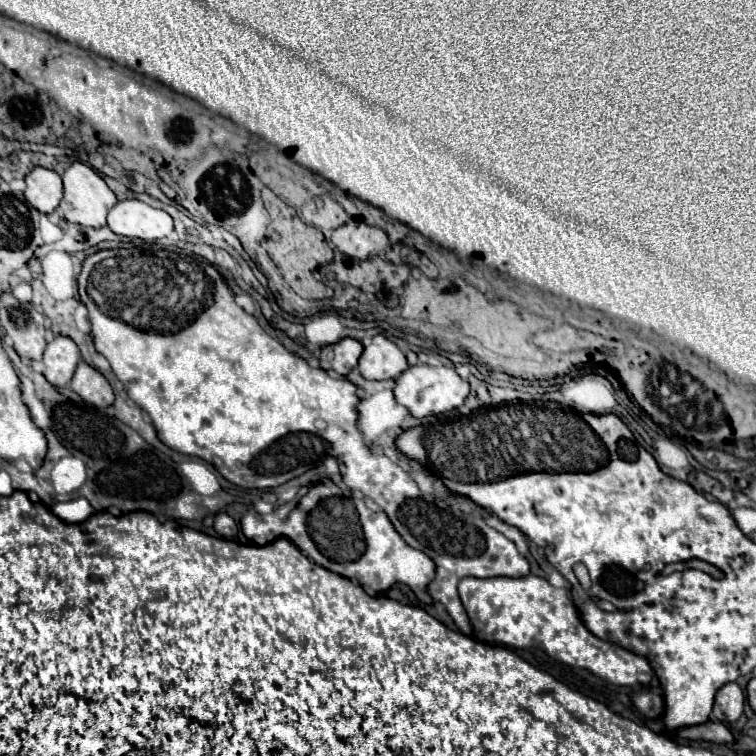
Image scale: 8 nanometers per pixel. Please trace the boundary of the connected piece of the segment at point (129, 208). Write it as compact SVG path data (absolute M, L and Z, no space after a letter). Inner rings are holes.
M123 200L109 210L107 226L119 236L159 240L173 232L173 218L145 202Z

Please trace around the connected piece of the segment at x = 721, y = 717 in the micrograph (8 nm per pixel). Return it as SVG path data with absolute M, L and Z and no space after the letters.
M729 682L715 696L713 716L719 722L729 724L729 722L735 722L743 714L743 708L745 708L745 694L743 694L743 690L735 682Z

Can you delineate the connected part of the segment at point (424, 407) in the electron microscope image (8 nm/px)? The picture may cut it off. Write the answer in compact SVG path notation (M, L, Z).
M415 364L409 366L397 380L395 380L395 400L409 410L415 418L425 418L431 414L443 414L453 408L459 408L469 394L469 382L463 380L453 366L429 366L429 364Z

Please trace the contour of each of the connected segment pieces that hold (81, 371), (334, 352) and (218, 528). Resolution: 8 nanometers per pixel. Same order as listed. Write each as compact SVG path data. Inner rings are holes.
M81 362L75 370L75 376L71 380L71 388L73 392L77 392L85 402L97 406L97 408L107 408L113 404L115 396L113 390L109 386L109 382L103 378L103 374L99 374L95 368L91 368L89 364Z
M343 338L335 344L329 344L321 350L321 368L323 370L335 370L341 376L347 376L355 366L363 352L361 342L353 338Z
M217 514L215 516L215 532L223 538L235 538L237 532L239 532L239 526L237 522L229 516L229 514Z

